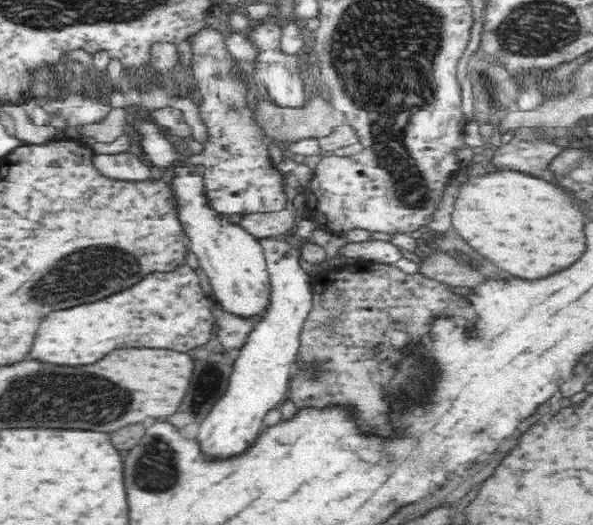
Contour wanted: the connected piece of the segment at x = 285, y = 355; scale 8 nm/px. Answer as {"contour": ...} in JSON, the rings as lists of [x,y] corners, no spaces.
{"contour":[[[272,238],[259,240],[271,285],[270,302],[261,321],[254,325],[243,347],[233,357],[233,373],[226,393],[212,405],[195,437],[199,452],[216,462],[245,453],[263,431],[263,418],[274,408],[290,387],[291,365],[297,362],[300,336],[308,313],[312,310],[312,277],[299,265],[300,250],[289,241]]]}

